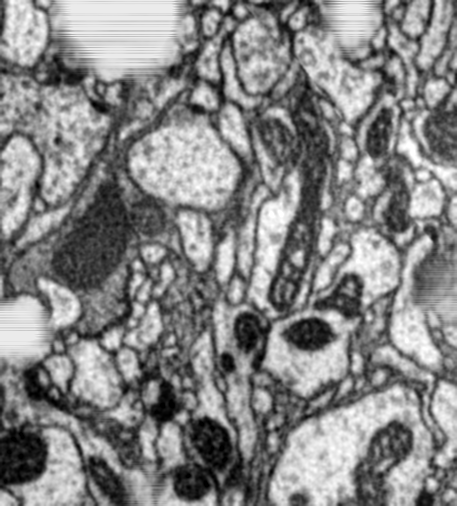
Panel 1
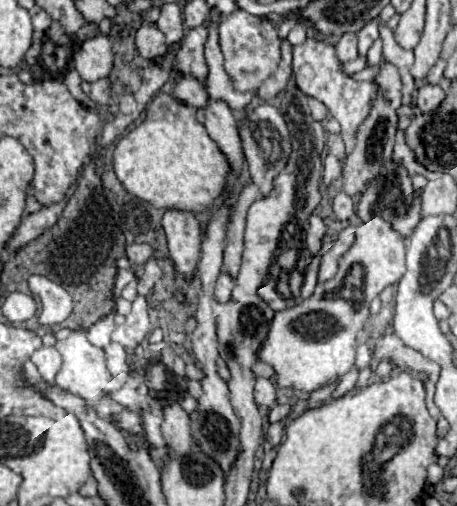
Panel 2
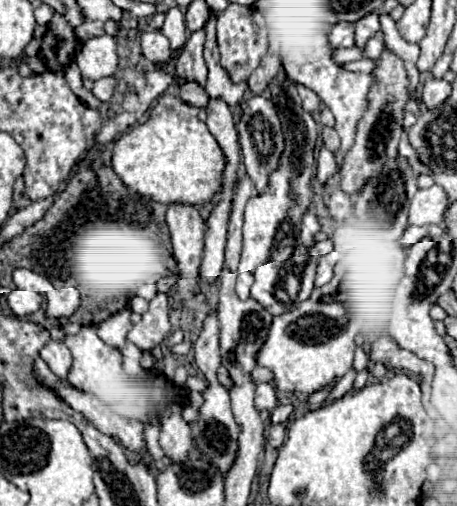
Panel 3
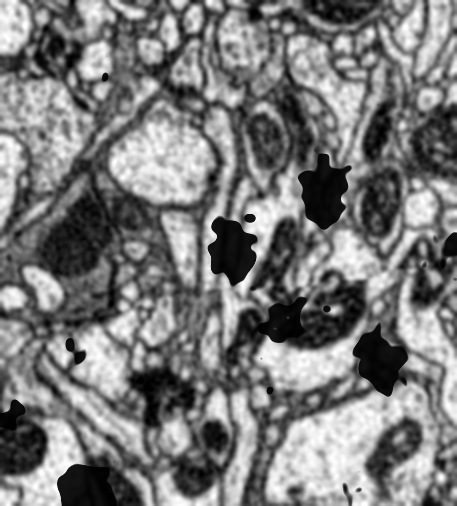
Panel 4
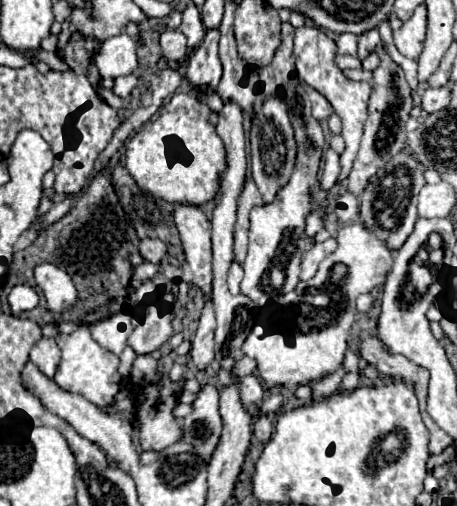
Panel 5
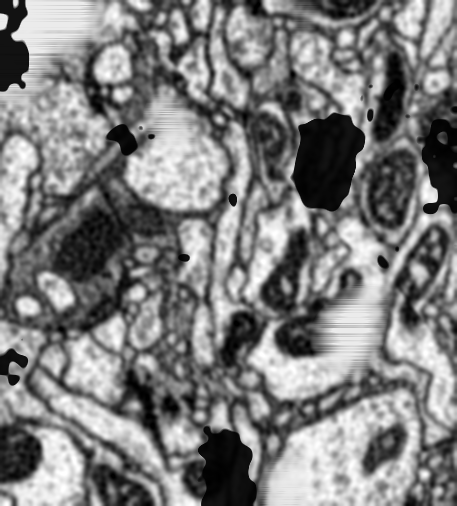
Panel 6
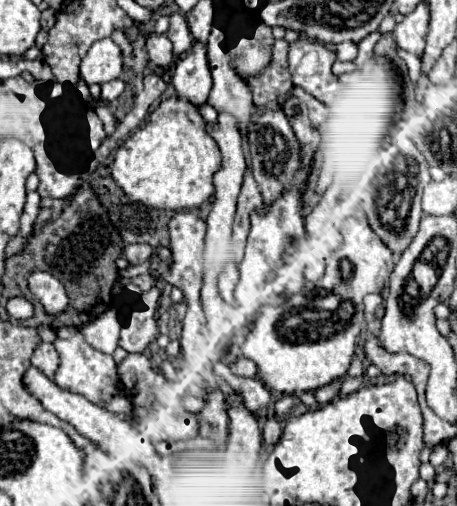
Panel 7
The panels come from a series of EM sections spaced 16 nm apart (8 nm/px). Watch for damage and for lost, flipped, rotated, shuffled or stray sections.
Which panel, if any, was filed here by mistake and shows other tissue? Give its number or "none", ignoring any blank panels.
none

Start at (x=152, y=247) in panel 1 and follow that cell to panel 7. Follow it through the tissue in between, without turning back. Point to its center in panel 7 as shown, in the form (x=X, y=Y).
(x=136, y=255)

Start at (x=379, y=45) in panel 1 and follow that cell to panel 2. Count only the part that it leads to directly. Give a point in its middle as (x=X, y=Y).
(x=374, y=56)

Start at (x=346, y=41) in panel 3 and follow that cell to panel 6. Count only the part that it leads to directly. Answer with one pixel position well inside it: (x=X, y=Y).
(x=347, y=39)

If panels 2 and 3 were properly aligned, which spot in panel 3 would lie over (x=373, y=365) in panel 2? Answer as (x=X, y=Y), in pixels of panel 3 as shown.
(x=370, y=366)

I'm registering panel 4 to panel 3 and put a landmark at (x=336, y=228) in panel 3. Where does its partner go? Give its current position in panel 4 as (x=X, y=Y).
(x=336, y=229)

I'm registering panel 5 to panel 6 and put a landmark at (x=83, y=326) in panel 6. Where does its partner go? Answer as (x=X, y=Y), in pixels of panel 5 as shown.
(x=81, y=321)

